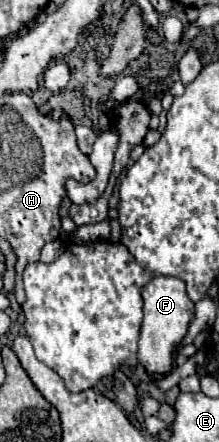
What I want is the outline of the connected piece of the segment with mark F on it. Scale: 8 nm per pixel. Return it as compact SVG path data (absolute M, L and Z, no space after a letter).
M155 276L145 288L143 288L143 326L139 336L139 362L145 366L149 374L165 376L173 370L173 354L177 344L187 336L189 324L195 316L195 304L189 300L185 292L185 282L181 278L173 276Z

